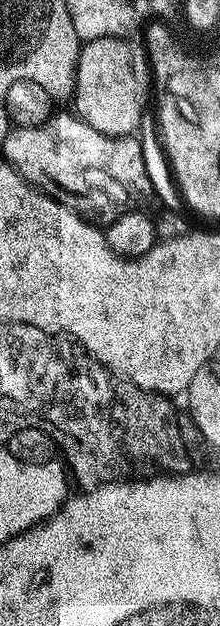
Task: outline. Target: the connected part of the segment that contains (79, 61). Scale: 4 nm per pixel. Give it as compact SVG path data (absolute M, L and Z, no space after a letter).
M121 37L88 40L78 50L71 71L72 110L77 118L91 125L91 129L114 137L129 137L141 119L137 71L133 68L133 55L123 40Z

